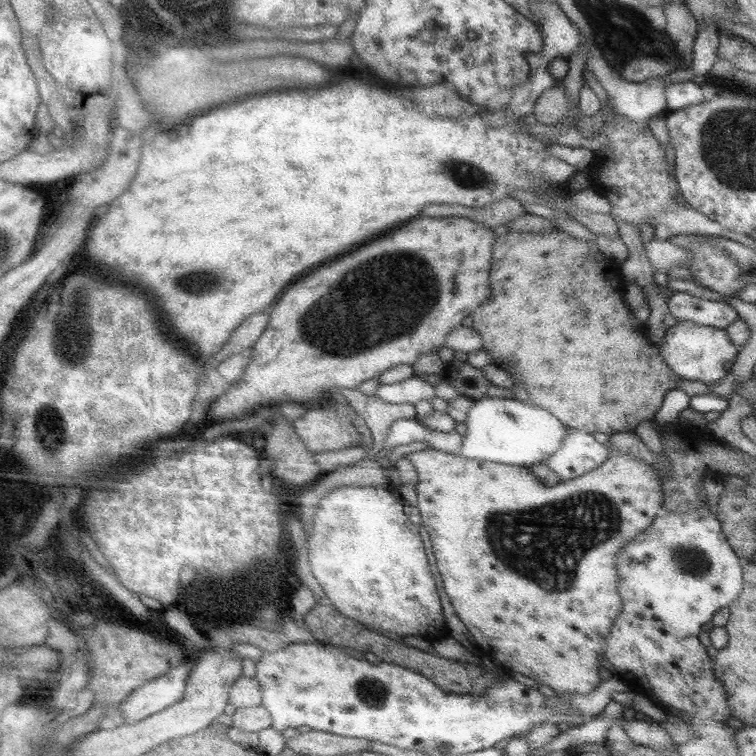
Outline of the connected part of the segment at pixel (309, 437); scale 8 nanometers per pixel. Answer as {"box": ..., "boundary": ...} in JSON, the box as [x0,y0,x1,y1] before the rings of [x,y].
{"box":[294,408,362,454],"boundary":[[[333,408],[310,409],[294,421],[298,436],[313,454],[362,447],[362,436],[352,423],[337,417]]]}

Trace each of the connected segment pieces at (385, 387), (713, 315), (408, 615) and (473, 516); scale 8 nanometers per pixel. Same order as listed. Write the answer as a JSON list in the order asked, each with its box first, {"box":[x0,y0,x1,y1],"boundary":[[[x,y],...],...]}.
[{"box":[374,376,436,404],"boundary":[[[412,376],[394,384],[381,384],[374,395],[380,400],[392,404],[418,404],[420,401],[432,401],[436,397],[435,386]]]},{"box":[667,291,738,330],"boundary":[[[674,291],[667,302],[668,312],[678,321],[689,320],[700,326],[710,326],[725,330],[738,320],[738,313],[725,302],[712,302],[692,296],[687,292]]]},{"box":[308,484,450,639],"boundary":[[[391,484],[339,486],[320,499],[312,519],[314,532],[308,541],[311,572],[330,605],[364,629],[391,632],[403,638],[446,639],[450,637],[449,627],[444,620],[438,586],[430,570],[424,543],[417,526],[404,513],[404,504],[391,493],[392,488]]]},{"box":[404,449,663,694],"boundary":[[[438,449],[412,452],[405,454],[404,458],[410,459],[419,476],[417,507],[432,543],[437,566],[445,584],[444,590],[450,597],[456,615],[470,634],[482,648],[487,648],[480,656],[498,660],[507,671],[524,674],[536,680],[540,685],[546,684],[557,694],[592,694],[602,681],[599,674],[602,665],[600,657],[605,657],[605,640],[610,637],[610,630],[622,612],[622,600],[618,593],[620,579],[617,560],[625,544],[642,534],[652,524],[654,517],[662,513],[663,488],[659,473],[635,456],[614,454],[610,455],[598,468],[585,472],[575,479],[560,480],[548,488],[548,485],[541,481],[540,477],[534,475],[528,467],[469,459],[465,456],[440,452]]]}]

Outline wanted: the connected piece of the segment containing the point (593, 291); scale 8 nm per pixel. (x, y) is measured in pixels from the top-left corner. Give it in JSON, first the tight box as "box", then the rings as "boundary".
{"box":[473,229,682,435],"boundary":[[[550,229],[545,233],[510,230],[506,235],[498,235],[494,241],[492,272],[490,272],[492,296],[488,298],[486,304],[481,304],[480,308],[473,312],[473,326],[483,338],[483,350],[490,355],[494,364],[512,375],[515,382],[514,390],[512,390],[514,399],[520,400],[524,404],[532,403],[534,406],[549,410],[569,429],[582,430],[592,434],[603,432],[608,435],[615,432],[632,431],[644,419],[653,419],[655,412],[662,406],[664,396],[670,390],[679,387],[682,381],[681,376],[678,376],[665,363],[660,348],[648,340],[646,323],[634,317],[634,312],[627,307],[623,294],[628,282],[621,276],[619,270],[620,262],[604,255],[596,243],[590,244],[587,241],[581,241],[560,229],[558,231]]]}

